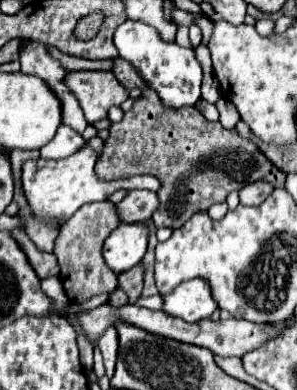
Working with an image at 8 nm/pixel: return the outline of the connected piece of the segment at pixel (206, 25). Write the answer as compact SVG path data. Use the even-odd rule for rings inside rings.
M202 16L195 20L195 23L200 27L202 32L202 41L201 44L207 45L210 40L210 35L212 34L213 23L212 21L206 17Z

